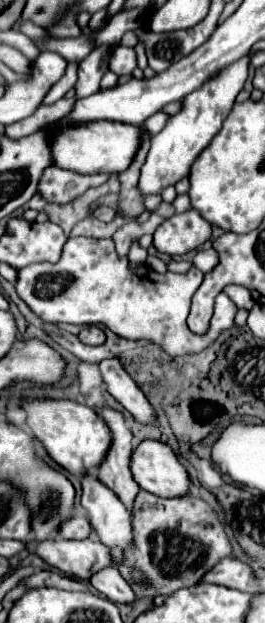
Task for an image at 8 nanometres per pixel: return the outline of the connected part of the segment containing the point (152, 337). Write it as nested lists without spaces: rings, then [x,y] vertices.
[[[78,236],[68,238],[56,264],[38,262],[18,270],[16,292],[44,322],[88,326],[104,324],[120,338],[148,340],[170,356],[186,356],[198,354],[214,344],[224,330],[234,326],[234,316],[238,312],[228,294],[220,292],[216,298],[210,332],[206,336],[194,336],[186,326],[186,318],[190,312],[190,300],[202,284],[202,278],[204,274],[194,266],[186,274],[174,274],[170,270],[166,274],[158,274],[148,264],[132,268],[128,256],[116,254],[110,238],[94,240]]]

